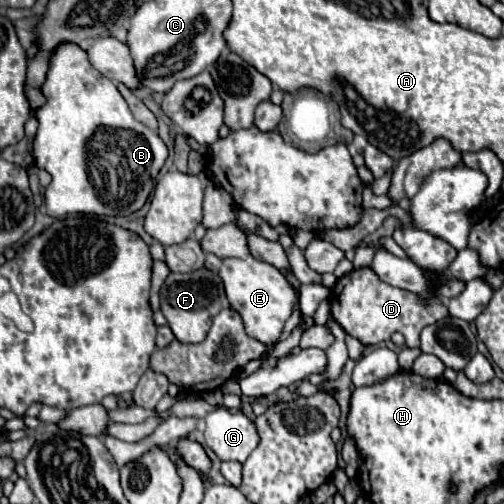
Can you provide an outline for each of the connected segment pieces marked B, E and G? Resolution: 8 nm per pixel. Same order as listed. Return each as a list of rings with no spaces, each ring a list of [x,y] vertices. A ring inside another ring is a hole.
[[[78,44],[56,48],[42,92],[46,104],[36,112],[40,126],[34,154],[36,166],[52,176],[44,194],[46,214],[52,218],[66,214],[130,216],[140,210],[154,188],[152,180],[168,158],[160,136],[132,116],[118,88],[94,70]],[[92,168],[100,170],[100,184],[90,180]]]
[[[254,256],[226,258],[220,266],[220,278],[224,282],[230,306],[244,318],[248,334],[264,344],[276,342],[296,302],[296,290],[286,282],[286,278],[272,264]]]
[[[216,408],[204,418],[204,440],[220,460],[244,462],[248,454],[258,446],[256,426],[242,412],[230,412],[228,408]]]

